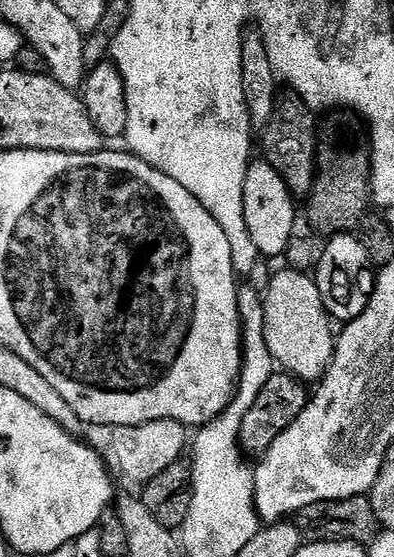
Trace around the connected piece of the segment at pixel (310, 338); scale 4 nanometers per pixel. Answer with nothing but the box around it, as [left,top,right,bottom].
[263,269,337,381]

